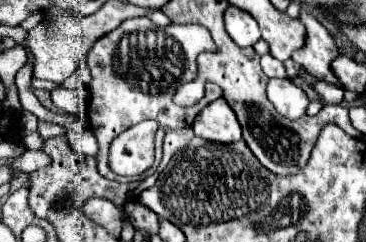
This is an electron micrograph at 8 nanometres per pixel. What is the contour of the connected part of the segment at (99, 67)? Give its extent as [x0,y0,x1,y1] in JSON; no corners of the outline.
[89,17,221,183]

